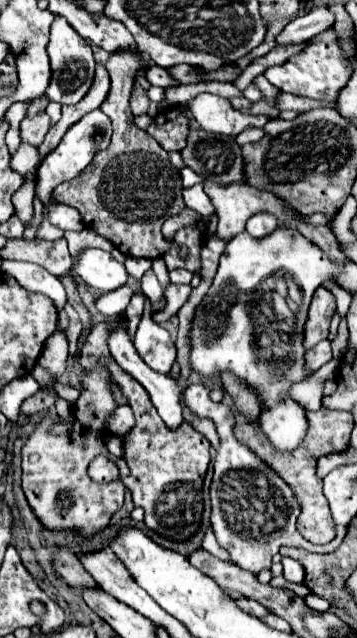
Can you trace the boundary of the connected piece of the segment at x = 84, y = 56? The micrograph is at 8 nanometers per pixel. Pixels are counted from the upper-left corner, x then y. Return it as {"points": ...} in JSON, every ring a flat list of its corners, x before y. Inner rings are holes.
{"points":[[56,16,52,30,50,30,50,42,46,46,46,52,50,56,50,68,52,68,52,78,48,86,48,98,58,104,76,104,82,100,82,96,90,90,92,80,94,80,94,56,92,48,74,28,70,28,68,20,62,16]]}

